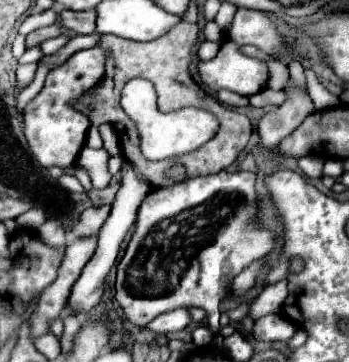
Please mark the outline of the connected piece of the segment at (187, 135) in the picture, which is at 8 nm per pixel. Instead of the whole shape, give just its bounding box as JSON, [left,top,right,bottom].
[122,79,219,161]

